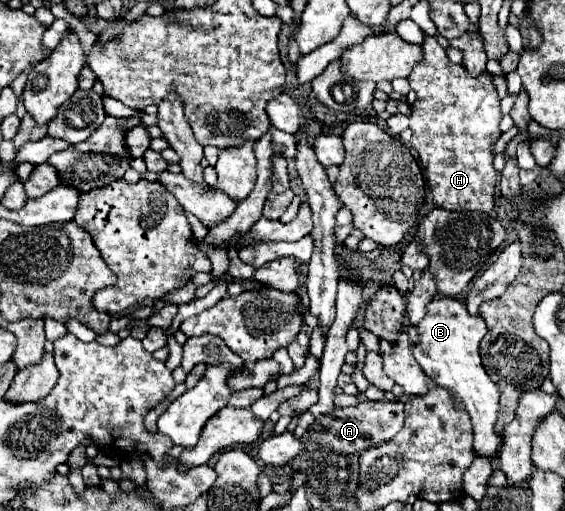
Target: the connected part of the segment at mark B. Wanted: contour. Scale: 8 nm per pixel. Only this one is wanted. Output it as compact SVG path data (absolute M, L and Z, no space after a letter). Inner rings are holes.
M434 298L426 306L426 316L420 320L418 332L420 342L414 348L414 358L426 372L426 376L432 378L434 384L452 392L452 396L468 412L474 428L474 454L484 458L498 456L502 448L502 436L494 426L498 420L500 392L498 386L486 374L478 354L478 344L486 334L484 320L480 316L470 316L466 304L462 304L460 300Z

